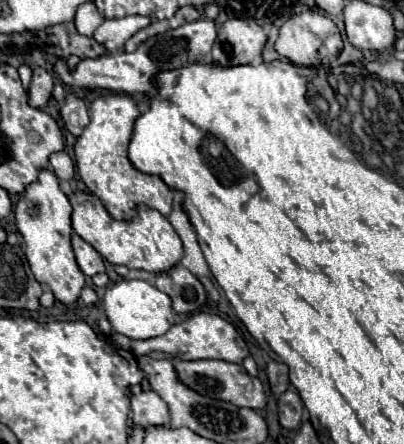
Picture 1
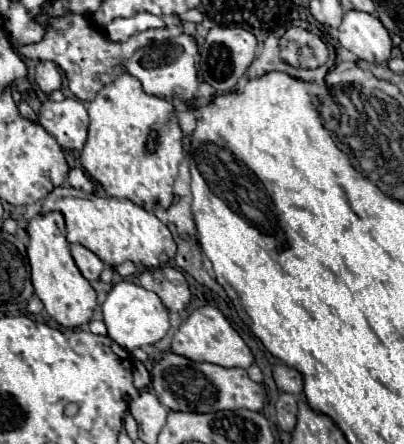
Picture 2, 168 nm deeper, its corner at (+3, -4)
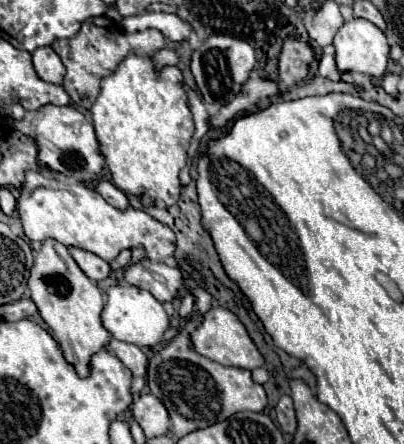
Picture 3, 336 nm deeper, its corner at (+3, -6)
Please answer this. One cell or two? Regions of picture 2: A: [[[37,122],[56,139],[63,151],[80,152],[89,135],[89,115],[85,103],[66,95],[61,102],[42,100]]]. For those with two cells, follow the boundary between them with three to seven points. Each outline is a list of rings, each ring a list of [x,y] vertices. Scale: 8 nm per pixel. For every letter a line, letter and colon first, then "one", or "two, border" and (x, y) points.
A: one

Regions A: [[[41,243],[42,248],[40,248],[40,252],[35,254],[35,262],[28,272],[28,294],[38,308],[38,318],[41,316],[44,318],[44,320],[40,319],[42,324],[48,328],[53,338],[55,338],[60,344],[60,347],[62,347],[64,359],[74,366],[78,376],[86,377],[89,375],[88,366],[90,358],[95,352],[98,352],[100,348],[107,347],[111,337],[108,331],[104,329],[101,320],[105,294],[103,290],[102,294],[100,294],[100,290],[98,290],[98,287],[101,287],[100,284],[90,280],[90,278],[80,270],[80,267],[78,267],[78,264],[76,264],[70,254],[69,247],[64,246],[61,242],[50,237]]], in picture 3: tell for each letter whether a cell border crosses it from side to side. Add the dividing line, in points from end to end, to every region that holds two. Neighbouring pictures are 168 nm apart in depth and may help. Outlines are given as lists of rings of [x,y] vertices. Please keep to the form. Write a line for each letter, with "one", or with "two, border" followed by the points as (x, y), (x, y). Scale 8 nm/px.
A: one

